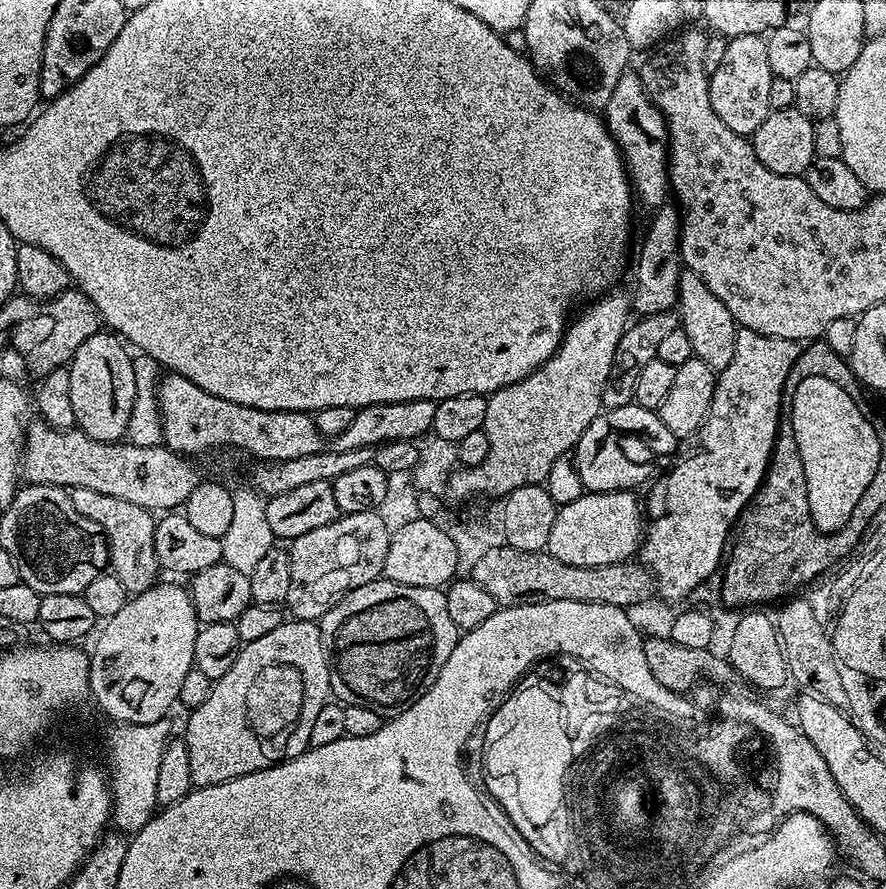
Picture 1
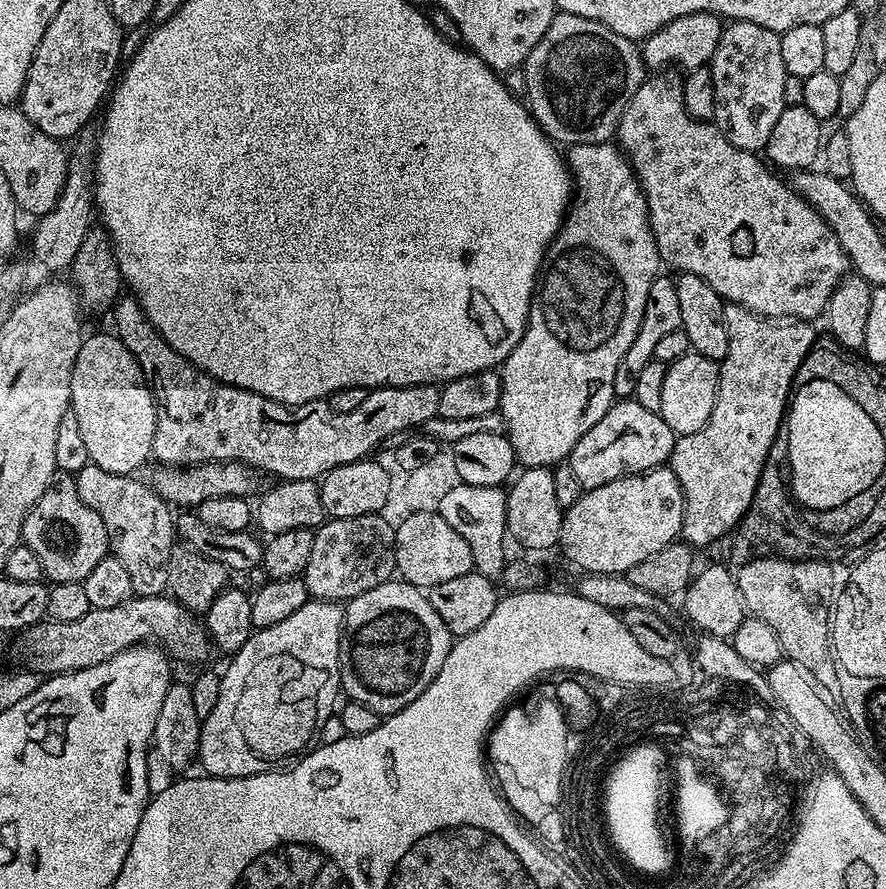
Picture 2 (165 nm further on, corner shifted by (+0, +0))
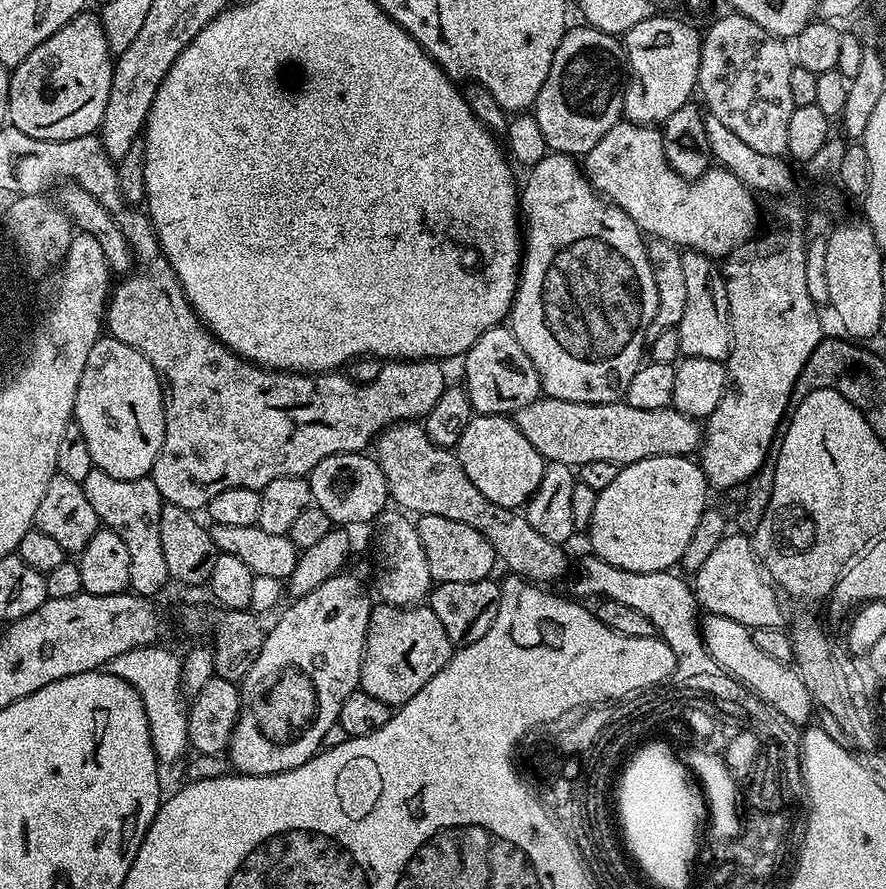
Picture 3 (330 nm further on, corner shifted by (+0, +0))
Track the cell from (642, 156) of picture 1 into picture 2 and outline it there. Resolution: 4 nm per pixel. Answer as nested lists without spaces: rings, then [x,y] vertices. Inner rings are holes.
[[[612,142],[602,144],[574,144],[567,149],[566,163],[575,188],[574,199],[571,201],[570,207],[564,217],[564,227],[561,228],[560,233],[553,238],[552,244],[548,248],[548,253],[544,255],[542,271],[538,277],[539,284],[536,291],[532,293],[532,305],[528,311],[528,325],[526,326],[526,330],[522,334],[518,346],[514,346],[514,350],[504,359],[503,365],[499,369],[500,406],[498,411],[501,418],[504,419],[506,435],[508,441],[512,444],[512,448],[516,452],[516,459],[524,468],[552,468],[553,466],[559,465],[561,462],[567,461],[568,455],[574,450],[574,446],[578,446],[578,438],[582,438],[582,434],[586,434],[586,430],[590,430],[590,426],[595,426],[597,422],[602,422],[602,414],[606,414],[611,410],[614,401],[617,399],[614,394],[614,370],[618,370],[618,362],[622,362],[622,354],[626,354],[626,350],[630,350],[630,346],[634,343],[634,337],[638,334],[638,326],[642,326],[642,310],[646,310],[646,294],[650,294],[650,282],[656,280],[662,268],[662,261],[658,254],[658,246],[654,242],[654,234],[652,233],[650,222],[648,221],[648,203],[646,202],[643,192],[640,191],[640,182],[637,180],[635,172],[632,171],[632,165],[629,164],[628,158],[624,155],[623,151]]]

